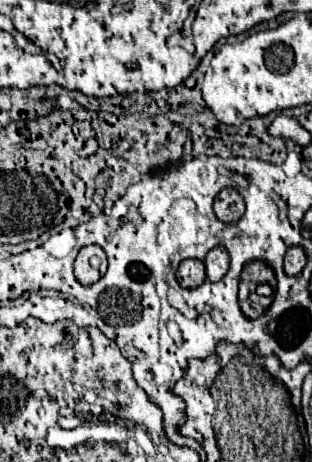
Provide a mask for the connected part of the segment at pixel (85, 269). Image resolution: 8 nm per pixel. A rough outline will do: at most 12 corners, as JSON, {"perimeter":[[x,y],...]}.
{"perimeter":[[98,245],[82,247],[74,273],[82,285],[100,281],[102,269],[90,265],[90,257],[100,257],[106,263],[106,255]]}

